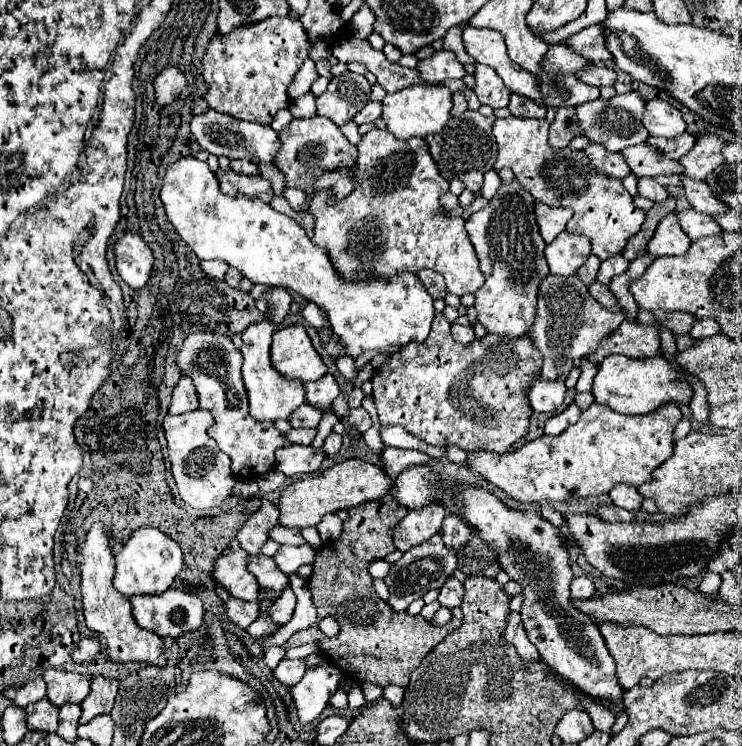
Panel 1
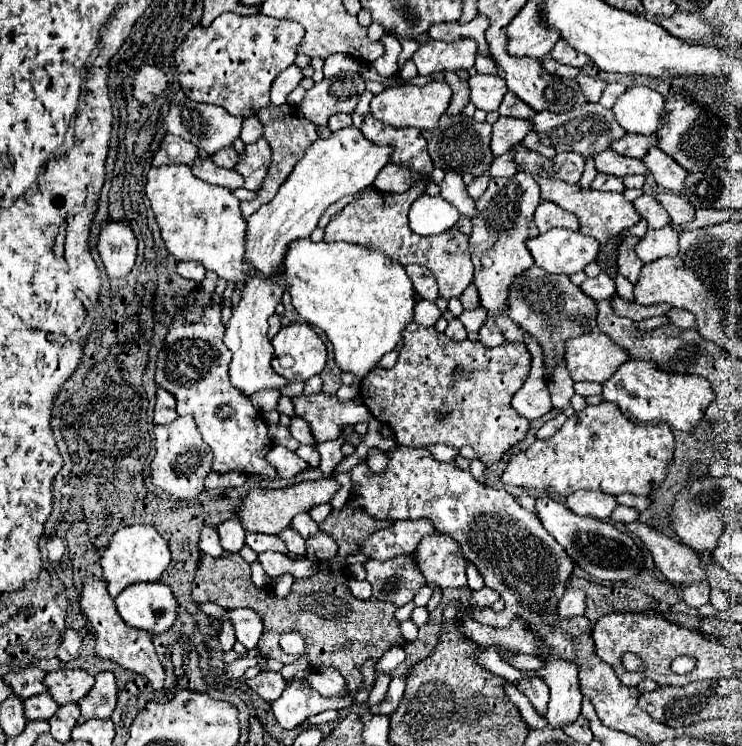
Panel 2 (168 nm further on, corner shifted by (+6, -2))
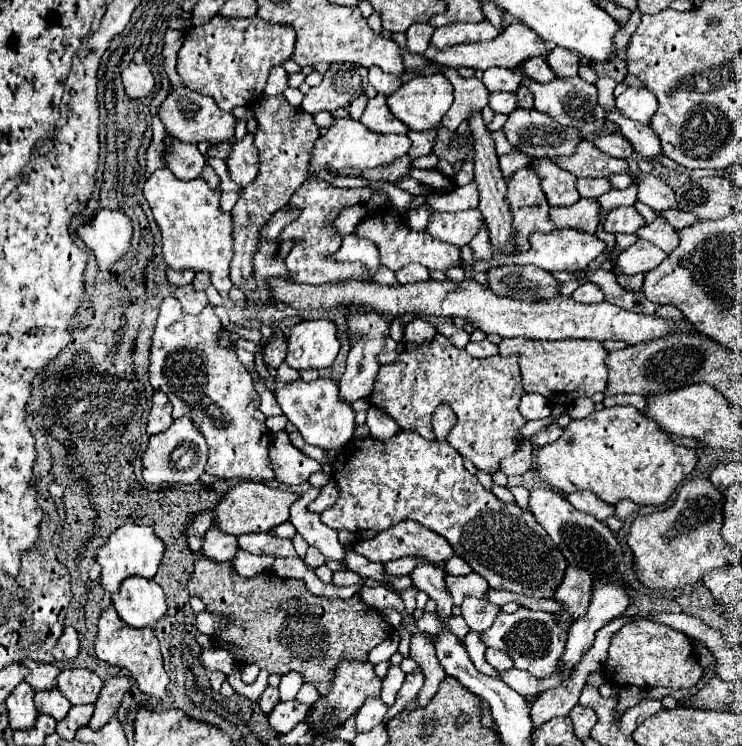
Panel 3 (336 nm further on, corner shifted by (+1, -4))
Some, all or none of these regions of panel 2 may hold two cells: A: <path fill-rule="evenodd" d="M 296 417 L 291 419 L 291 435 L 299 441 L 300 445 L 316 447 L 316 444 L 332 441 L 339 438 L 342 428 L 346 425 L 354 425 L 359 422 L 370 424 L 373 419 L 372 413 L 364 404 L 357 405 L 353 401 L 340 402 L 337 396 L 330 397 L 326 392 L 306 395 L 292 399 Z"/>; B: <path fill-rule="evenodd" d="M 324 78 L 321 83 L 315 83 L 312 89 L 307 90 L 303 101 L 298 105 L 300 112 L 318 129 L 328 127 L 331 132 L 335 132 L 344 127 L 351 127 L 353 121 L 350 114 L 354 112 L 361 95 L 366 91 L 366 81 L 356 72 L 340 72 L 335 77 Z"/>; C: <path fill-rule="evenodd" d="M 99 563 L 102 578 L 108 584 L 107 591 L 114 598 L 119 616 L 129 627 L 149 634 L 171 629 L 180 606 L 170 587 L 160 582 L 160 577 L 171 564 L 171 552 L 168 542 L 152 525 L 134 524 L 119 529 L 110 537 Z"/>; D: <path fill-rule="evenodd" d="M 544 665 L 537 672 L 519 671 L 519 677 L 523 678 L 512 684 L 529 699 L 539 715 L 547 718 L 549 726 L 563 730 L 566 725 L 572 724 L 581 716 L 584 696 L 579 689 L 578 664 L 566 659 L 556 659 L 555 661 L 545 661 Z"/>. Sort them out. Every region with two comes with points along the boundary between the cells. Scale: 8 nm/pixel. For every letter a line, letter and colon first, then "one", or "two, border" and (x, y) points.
A: two, border (296, 416), (300, 416), (306, 422), (311, 436), (316, 443)
B: two, border (349, 114), (346, 112), (333, 114), (327, 121), (328, 126)
C: two, border (159, 582), (141, 581), (128, 584), (114, 598)
D: two, border (523, 677), (528, 675), (539, 676), (547, 686), (549, 698), (544, 716)

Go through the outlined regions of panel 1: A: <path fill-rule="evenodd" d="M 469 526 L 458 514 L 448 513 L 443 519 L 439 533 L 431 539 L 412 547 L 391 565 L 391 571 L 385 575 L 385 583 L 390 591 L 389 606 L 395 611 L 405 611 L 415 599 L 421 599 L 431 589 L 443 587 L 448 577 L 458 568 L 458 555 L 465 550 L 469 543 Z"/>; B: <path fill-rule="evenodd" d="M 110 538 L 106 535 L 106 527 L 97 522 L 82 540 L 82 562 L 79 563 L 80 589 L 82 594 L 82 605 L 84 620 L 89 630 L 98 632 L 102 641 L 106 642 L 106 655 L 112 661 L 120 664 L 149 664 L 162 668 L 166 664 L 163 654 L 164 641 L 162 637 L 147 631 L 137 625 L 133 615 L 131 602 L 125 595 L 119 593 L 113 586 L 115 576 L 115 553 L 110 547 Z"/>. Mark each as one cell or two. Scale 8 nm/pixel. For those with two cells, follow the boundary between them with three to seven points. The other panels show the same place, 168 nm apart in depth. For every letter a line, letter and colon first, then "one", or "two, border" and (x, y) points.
A: two, border (440, 531), (444, 544), (457, 555)
B: one

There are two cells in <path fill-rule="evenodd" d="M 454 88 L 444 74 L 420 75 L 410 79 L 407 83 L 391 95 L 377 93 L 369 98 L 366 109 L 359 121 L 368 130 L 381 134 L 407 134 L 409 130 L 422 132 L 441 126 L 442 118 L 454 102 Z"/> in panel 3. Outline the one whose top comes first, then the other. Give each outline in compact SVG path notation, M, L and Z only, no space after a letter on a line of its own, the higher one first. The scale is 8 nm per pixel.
M444 74L420 75L402 84L402 87L391 95L387 95L387 104L395 117L406 124L409 130L422 132L441 126L442 118L454 102L453 91L452 83Z
M377 93L374 98L369 98L359 121L368 130L381 134L407 134L409 131L408 126L390 111L387 95L383 93Z

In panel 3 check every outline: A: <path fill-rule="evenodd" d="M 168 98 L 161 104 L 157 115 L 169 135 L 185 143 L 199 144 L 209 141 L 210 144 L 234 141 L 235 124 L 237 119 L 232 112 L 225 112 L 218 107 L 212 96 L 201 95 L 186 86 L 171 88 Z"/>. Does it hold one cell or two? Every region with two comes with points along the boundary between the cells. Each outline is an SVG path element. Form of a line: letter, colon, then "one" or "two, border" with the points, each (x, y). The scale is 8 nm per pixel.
A: one

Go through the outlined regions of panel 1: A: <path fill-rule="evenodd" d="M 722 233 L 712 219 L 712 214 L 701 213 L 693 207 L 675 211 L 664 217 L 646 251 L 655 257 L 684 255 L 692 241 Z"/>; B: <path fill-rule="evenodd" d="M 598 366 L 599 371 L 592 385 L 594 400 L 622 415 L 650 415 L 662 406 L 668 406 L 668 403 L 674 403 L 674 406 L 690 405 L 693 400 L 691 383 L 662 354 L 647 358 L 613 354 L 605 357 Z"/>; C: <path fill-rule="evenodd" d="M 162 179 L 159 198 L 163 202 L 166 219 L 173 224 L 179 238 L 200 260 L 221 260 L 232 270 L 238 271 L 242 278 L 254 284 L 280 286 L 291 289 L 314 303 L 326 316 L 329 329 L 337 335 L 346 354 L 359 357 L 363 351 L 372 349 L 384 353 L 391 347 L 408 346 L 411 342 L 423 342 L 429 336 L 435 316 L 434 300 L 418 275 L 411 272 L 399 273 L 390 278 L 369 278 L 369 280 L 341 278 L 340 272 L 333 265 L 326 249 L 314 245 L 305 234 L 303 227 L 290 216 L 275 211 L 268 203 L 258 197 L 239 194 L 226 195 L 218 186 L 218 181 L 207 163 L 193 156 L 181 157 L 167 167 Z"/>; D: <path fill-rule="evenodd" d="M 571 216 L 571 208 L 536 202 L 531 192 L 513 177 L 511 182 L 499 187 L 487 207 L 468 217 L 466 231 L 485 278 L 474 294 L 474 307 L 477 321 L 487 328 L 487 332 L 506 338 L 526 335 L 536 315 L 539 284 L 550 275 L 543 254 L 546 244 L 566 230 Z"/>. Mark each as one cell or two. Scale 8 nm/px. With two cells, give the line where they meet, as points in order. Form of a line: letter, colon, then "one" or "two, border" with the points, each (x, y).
A: two, border (674, 213), (680, 228), (691, 241)
B: one
C: one
D: two, border (536, 202), (534, 205), (534, 215), (539, 232), (546, 243)

